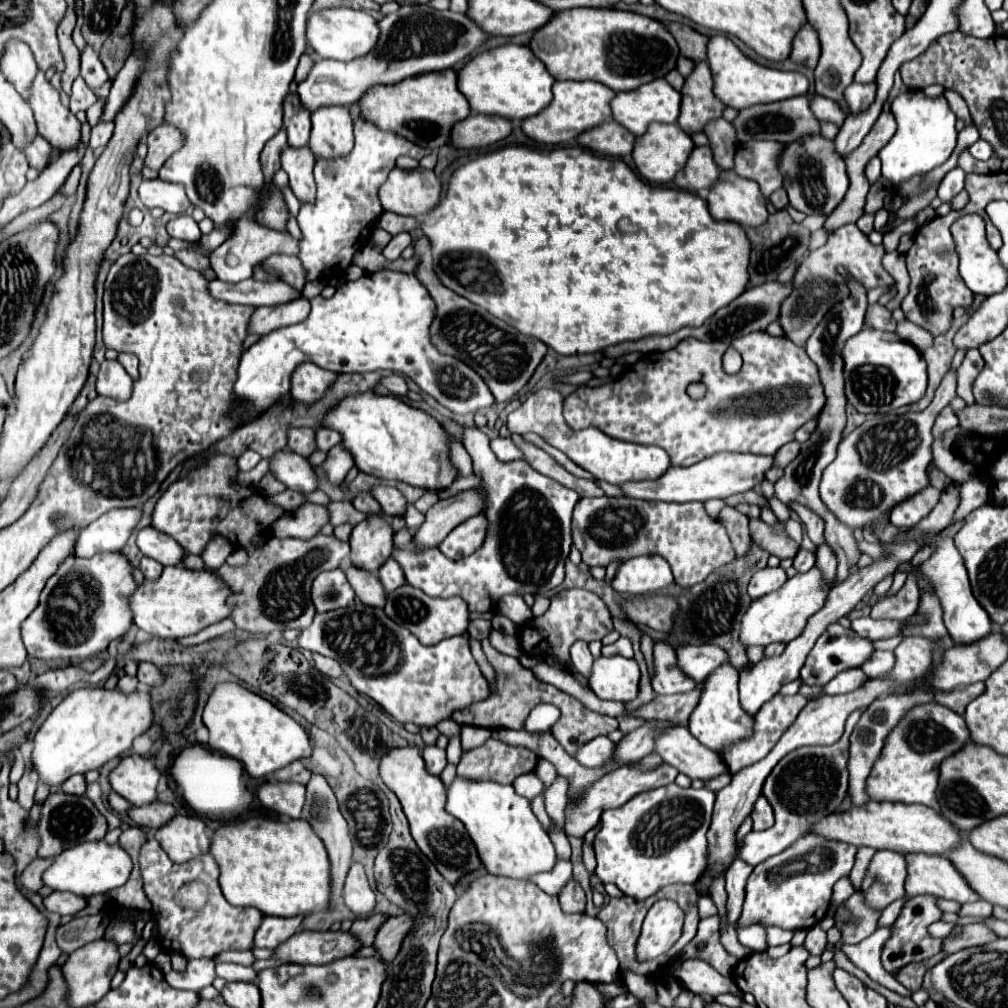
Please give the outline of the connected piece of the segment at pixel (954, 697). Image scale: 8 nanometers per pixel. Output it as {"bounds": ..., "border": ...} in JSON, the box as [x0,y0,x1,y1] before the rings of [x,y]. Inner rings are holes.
{"bounds":[935,682,983,714],"border":[[[977,682],[977,684],[971,684],[967,688],[961,688],[961,690],[951,690],[951,692],[943,692],[943,694],[935,694],[935,700],[945,704],[947,708],[951,708],[957,714],[963,714],[965,706],[973,698],[977,698],[977,694],[981,694],[981,686],[983,686],[983,682]]]}

